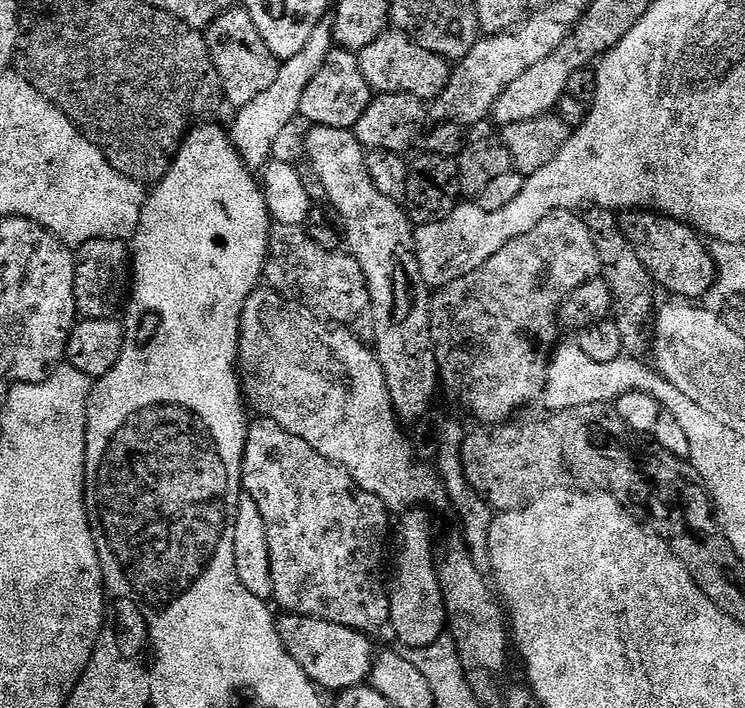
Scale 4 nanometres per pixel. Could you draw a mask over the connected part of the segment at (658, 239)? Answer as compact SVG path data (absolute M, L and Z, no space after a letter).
M624 210L619 216L621 233L632 243L638 258L642 258L646 270L661 289L673 292L676 298L703 298L706 295L716 279L717 269L705 241L691 227L648 210Z

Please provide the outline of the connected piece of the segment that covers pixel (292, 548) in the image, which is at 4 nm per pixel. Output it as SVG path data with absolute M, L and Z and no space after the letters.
M256 418L249 423L244 443L242 488L252 495L255 511L267 529L274 600L284 607L285 613L346 626L365 634L372 634L375 628L389 623L389 601L380 600L380 572L376 567L384 560L390 509L361 488L351 472L330 462L310 442L302 442L302 438L282 430L274 421Z

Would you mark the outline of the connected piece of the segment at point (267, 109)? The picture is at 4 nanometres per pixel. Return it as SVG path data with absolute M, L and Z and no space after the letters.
M304 52L304 56L300 56L300 60L292 64L292 68L288 68L288 72L280 72L278 78L274 78L274 86L270 86L270 90L258 94L254 102L243 105L237 111L240 113L237 114L232 128L230 127L230 135L236 151L240 153L240 157L244 159L249 169L256 170L256 167L259 169L269 163L268 155L272 152L272 143L275 142L276 135L292 119L297 119L303 94L317 71L319 68L316 64L312 64L312 52Z

